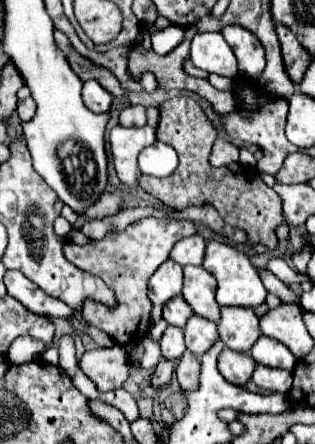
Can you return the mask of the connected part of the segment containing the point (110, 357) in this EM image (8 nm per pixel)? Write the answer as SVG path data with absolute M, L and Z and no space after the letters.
M122 346L90 350L78 361L82 372L96 384L98 392L110 392L122 388L128 378L130 364L128 354Z

